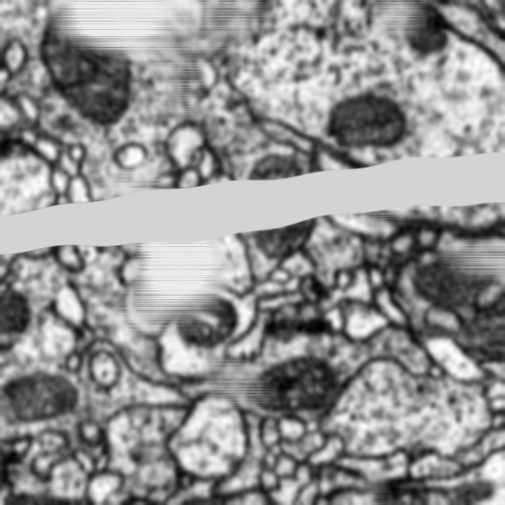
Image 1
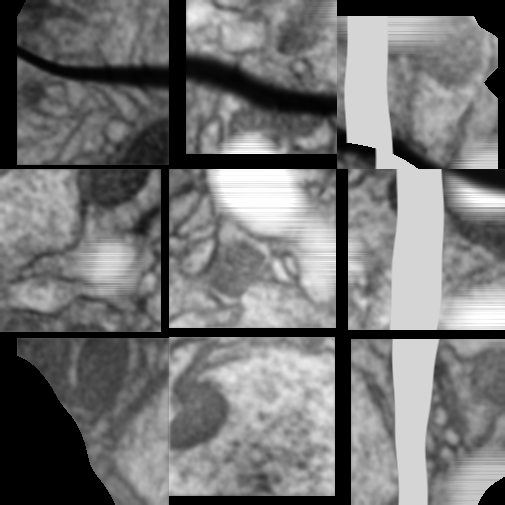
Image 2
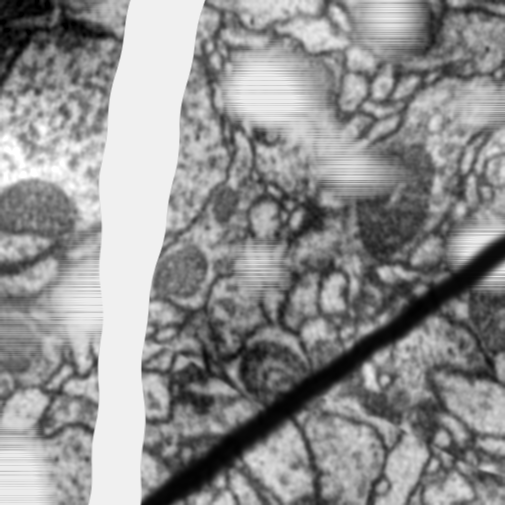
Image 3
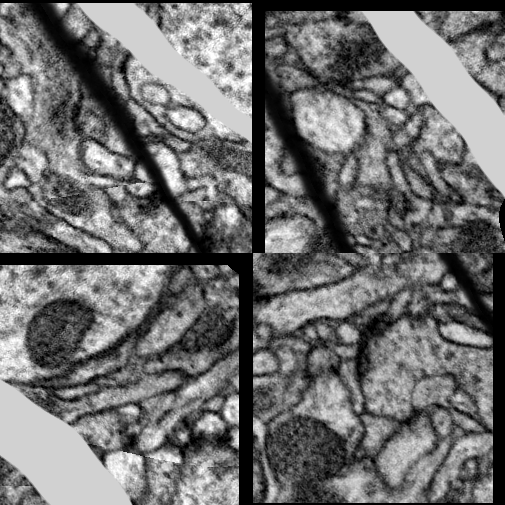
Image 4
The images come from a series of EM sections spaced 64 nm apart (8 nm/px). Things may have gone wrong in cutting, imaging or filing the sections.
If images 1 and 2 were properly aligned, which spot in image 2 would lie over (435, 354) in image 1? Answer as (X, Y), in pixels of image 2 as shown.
(39, 288)

